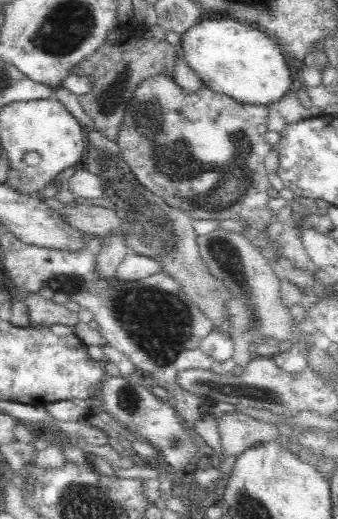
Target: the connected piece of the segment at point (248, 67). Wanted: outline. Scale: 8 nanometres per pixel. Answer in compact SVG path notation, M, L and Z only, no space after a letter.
M202 19L181 38L182 57L213 92L224 94L241 106L268 108L292 90L292 74L279 46L262 32L230 19Z

